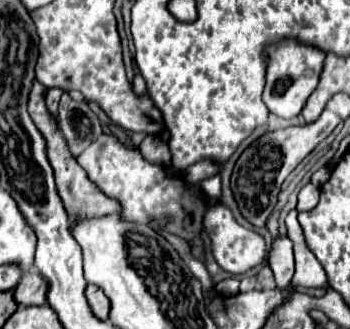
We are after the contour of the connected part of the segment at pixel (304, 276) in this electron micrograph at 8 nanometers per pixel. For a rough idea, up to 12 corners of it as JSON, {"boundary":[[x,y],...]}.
{"boundary":[[298,211],[286,217],[294,243],[296,277],[292,285],[328,289],[328,279],[308,249]]}

